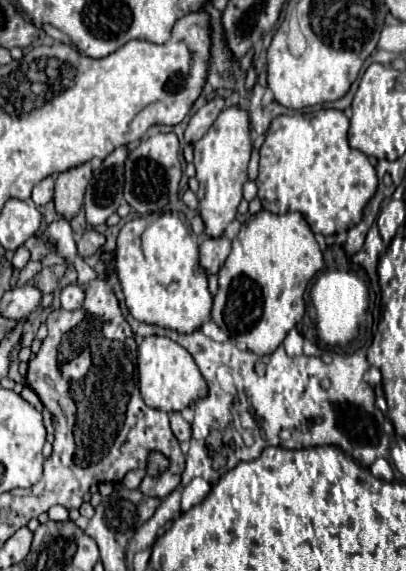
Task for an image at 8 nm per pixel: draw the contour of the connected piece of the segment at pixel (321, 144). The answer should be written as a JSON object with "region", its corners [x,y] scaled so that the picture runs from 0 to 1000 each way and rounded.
{"region":[[[793,189],[773,200],[685,203],[655,231],[655,245],[640,259],[640,298],[631,312],[635,347],[645,361],[675,375],[739,371],[778,410],[828,410],[833,399],[867,399],[892,385],[901,354],[921,343],[931,327],[924,292],[901,270],[862,259],[857,252],[857,207],[842,193]]]}

